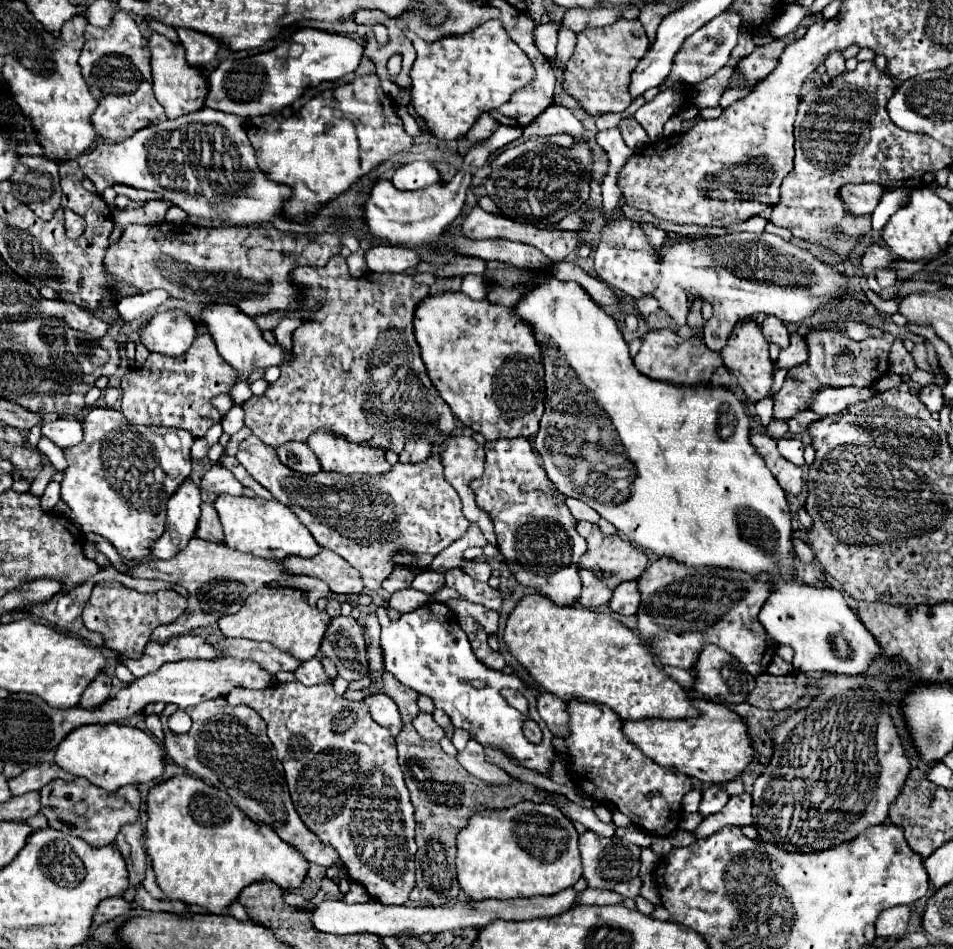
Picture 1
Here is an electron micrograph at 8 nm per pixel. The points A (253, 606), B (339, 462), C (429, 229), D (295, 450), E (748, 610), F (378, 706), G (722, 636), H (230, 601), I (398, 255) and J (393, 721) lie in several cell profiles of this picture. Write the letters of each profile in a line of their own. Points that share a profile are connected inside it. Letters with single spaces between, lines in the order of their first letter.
A
B
C
D
E G
F J
H
I

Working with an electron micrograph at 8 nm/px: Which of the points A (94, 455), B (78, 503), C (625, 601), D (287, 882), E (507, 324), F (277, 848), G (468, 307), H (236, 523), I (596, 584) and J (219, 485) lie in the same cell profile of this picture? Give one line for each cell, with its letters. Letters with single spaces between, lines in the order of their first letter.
A B
C
D F
E G
H
I
J

